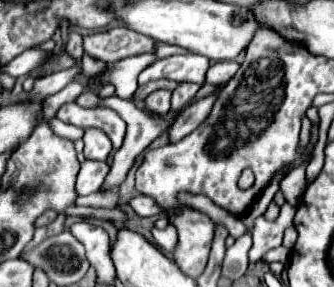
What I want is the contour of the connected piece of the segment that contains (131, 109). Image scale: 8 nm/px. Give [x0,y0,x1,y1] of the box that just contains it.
[75,92,181,190]

